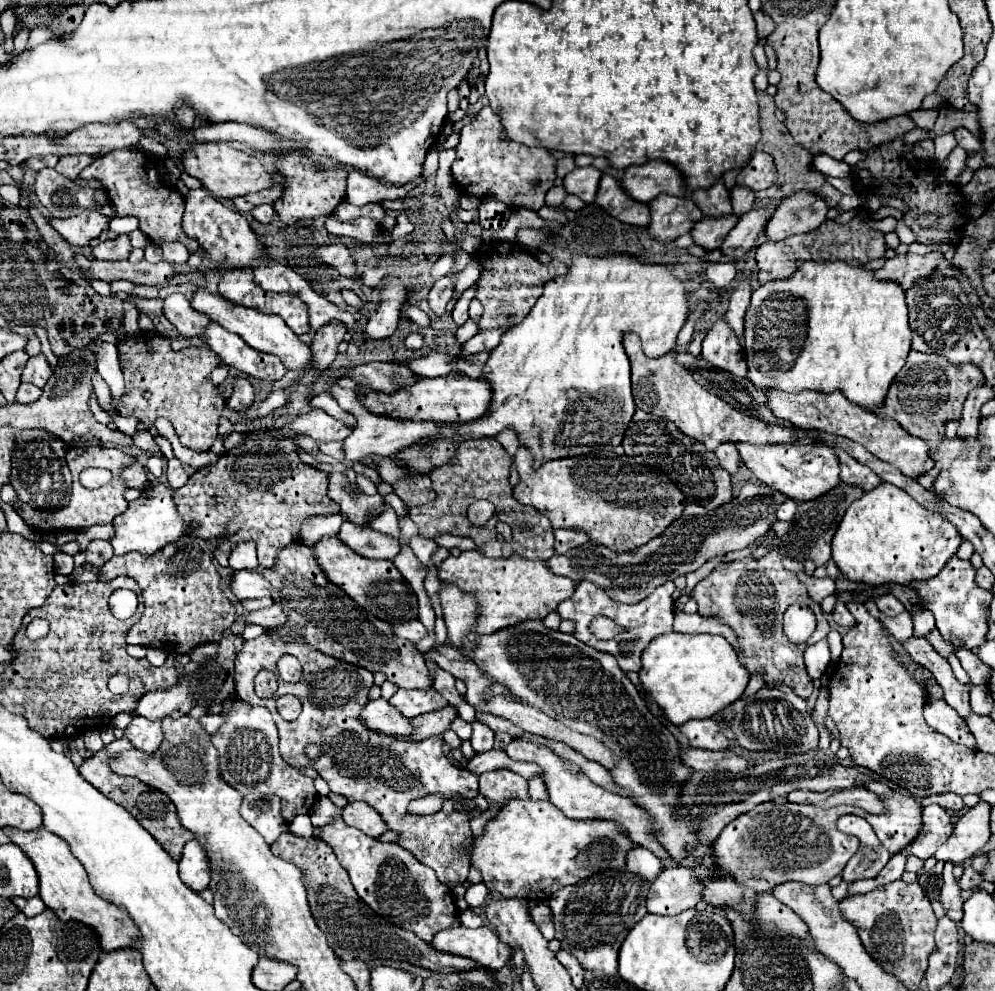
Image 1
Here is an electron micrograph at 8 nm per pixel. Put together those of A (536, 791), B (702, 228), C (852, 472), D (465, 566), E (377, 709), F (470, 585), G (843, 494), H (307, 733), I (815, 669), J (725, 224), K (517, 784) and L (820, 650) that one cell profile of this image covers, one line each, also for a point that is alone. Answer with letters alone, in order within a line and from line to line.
A
B J
C
D F
E
G
H
I L
K

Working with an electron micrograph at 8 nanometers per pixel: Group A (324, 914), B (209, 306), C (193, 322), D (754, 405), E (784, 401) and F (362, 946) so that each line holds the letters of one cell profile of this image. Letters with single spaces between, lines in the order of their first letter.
A F
B
C
D
E

